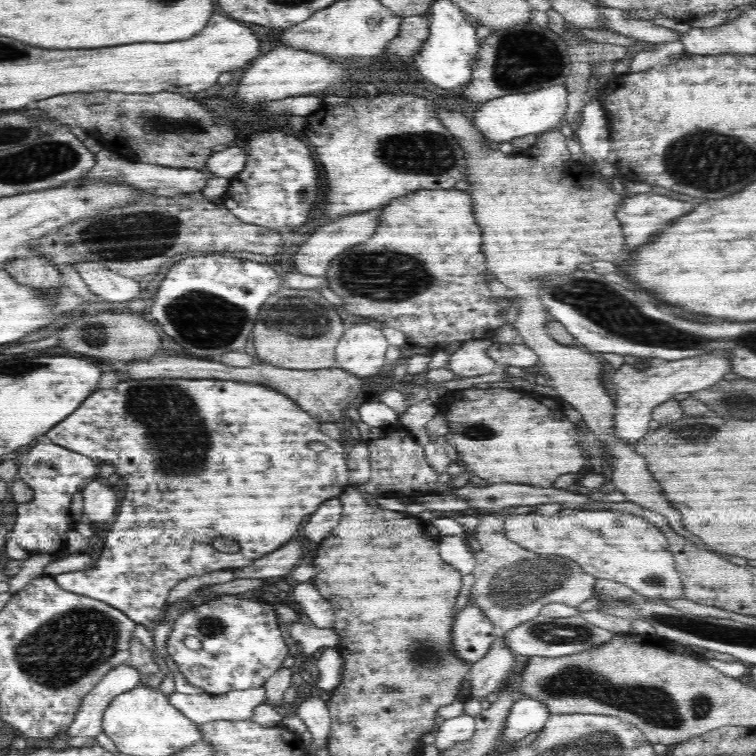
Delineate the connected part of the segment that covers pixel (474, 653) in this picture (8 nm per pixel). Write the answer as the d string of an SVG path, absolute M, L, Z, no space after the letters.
M468 603L461 612L458 612L453 625L453 651L460 660L468 664L484 658L499 635L495 631L496 627L474 603Z

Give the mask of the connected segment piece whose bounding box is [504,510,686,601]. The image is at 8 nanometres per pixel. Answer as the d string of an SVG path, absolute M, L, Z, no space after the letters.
M584 510L568 516L505 516L504 535L532 552L572 559L595 579L620 582L648 599L686 599L663 532L638 516L606 510Z

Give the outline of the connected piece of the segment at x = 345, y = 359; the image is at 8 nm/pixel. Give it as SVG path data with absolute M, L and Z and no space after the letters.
M376 322L354 324L336 345L337 368L360 379L370 378L388 368L385 354L389 345Z

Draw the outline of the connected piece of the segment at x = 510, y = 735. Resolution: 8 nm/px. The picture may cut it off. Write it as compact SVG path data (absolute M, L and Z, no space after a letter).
M527 696L521 697L512 704L512 710L506 717L505 727L501 734L501 744L506 744L506 742L514 744L526 738L531 732L542 730L550 714L548 708L538 700Z

